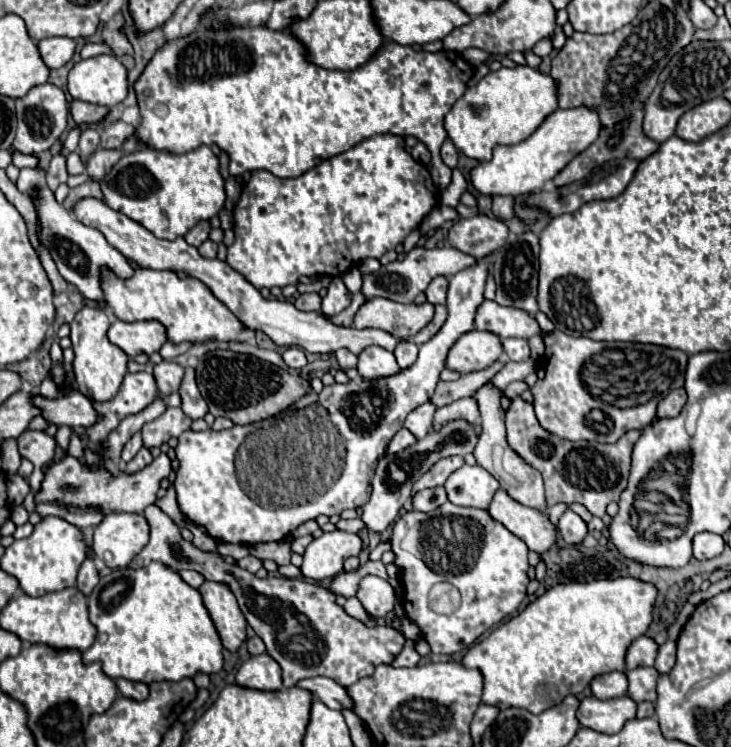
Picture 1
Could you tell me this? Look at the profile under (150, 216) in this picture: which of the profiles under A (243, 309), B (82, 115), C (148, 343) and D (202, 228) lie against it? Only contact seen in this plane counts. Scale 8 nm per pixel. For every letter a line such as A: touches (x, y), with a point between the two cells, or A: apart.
A: touches (139, 223)
B: apart
C: apart
D: touches (195, 225)

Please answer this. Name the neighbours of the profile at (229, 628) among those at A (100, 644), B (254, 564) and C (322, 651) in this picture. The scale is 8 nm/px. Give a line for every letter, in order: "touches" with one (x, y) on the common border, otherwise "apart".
A: touches (210, 618)
B: apart
C: touches (233, 595)

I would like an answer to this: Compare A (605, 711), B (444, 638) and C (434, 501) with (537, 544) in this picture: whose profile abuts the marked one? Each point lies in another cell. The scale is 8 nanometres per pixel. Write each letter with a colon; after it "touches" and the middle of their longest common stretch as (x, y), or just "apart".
A: apart
B: touches (507, 529)
C: apart

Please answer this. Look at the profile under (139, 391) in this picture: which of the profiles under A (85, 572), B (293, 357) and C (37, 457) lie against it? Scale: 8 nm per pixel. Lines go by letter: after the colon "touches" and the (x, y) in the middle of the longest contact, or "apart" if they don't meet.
A: apart
B: apart
C: apart

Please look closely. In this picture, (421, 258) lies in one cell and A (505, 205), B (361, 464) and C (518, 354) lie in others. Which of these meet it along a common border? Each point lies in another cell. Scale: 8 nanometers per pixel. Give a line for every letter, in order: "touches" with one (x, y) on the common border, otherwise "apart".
A: apart
B: touches (462, 269)
C: apart

